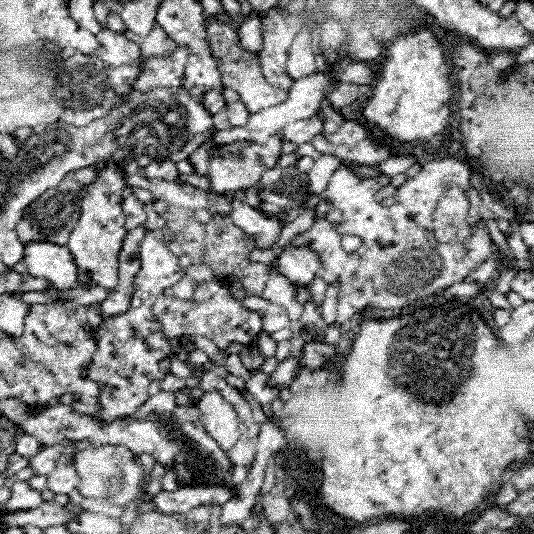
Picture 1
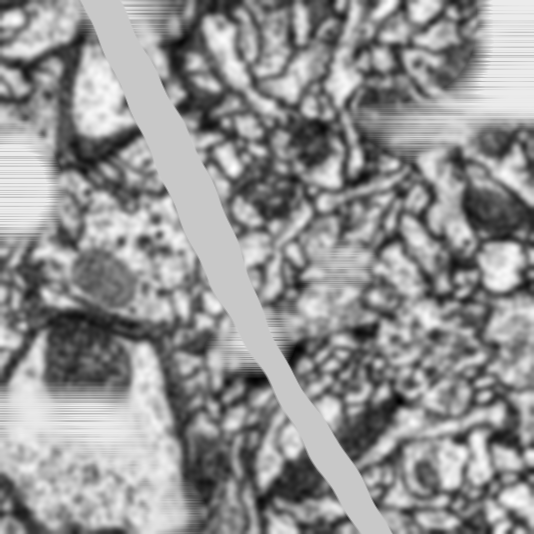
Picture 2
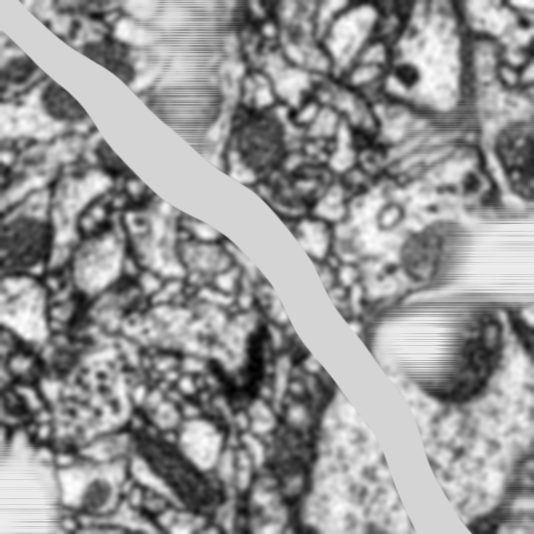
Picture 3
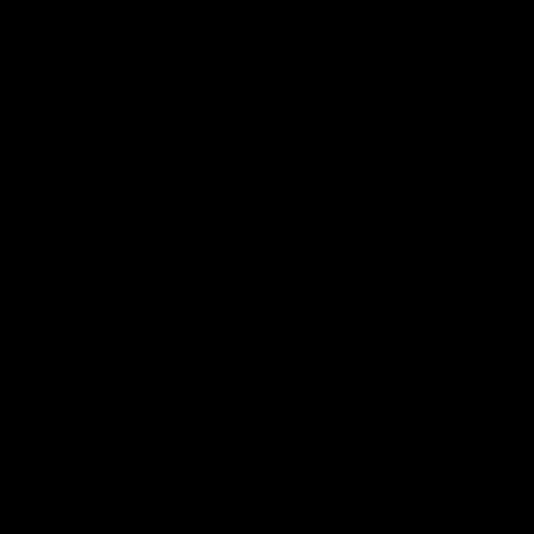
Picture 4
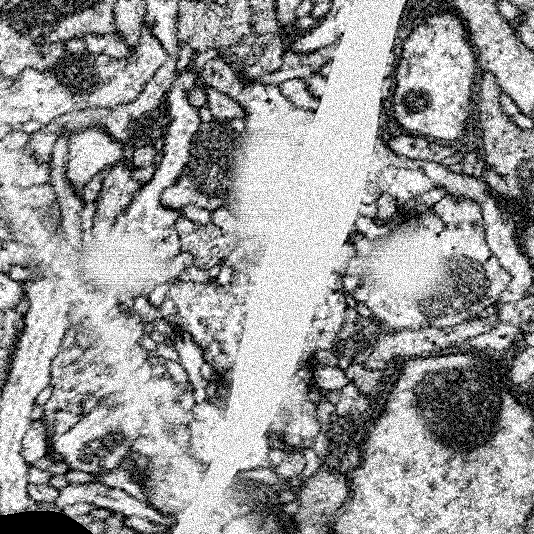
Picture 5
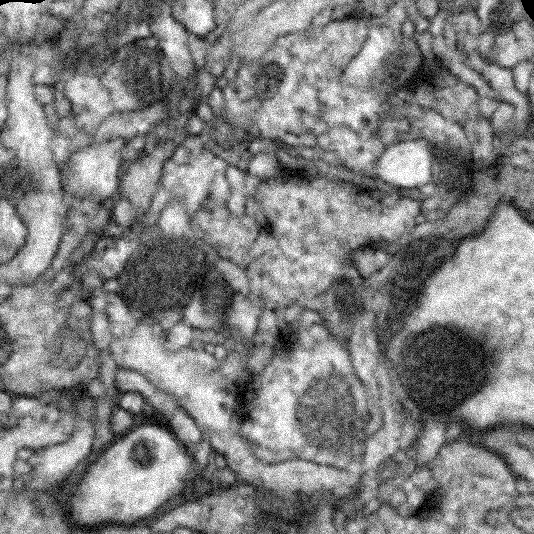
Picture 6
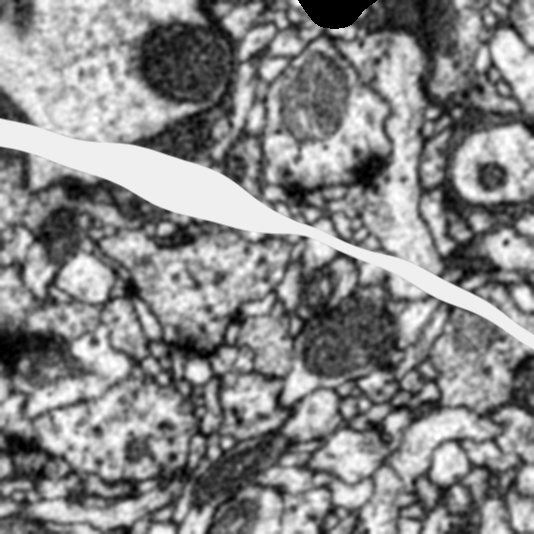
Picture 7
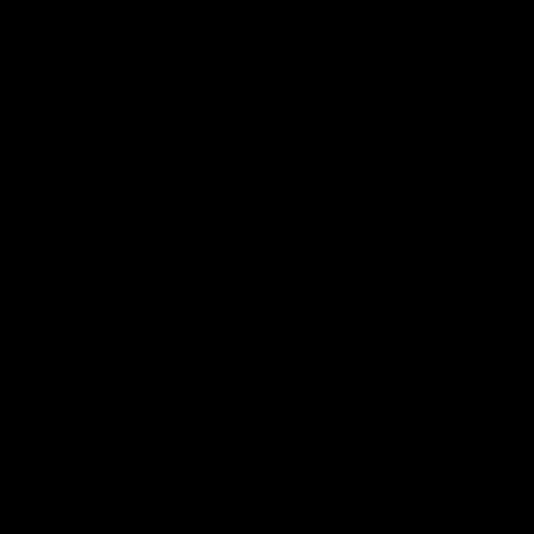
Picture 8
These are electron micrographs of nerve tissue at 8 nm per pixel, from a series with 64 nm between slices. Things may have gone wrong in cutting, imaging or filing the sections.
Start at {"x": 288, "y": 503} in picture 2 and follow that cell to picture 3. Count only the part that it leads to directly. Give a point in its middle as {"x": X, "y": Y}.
{"x": 180, "y": 525}

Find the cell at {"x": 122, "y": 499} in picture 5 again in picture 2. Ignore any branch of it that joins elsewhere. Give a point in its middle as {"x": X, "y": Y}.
{"x": 443, "y": 520}

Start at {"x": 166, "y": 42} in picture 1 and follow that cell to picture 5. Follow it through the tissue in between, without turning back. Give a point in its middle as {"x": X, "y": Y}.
{"x": 129, "y": 11}

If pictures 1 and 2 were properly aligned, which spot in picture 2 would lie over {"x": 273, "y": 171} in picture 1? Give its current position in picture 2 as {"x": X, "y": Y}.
{"x": 278, "y": 161}

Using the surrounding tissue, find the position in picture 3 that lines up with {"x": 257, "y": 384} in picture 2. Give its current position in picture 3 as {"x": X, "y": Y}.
{"x": 243, "y": 391}

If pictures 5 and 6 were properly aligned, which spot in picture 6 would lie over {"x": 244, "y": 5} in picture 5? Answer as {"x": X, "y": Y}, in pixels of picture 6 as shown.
{"x": 27, "y": 365}

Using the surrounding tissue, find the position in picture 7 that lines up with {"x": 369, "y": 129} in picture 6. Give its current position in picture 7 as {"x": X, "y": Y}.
{"x": 96, "y": 331}

